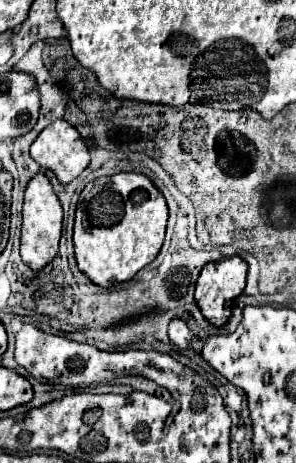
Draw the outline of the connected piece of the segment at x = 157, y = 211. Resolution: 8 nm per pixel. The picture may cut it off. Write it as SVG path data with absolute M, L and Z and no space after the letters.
M120 172L114 176L96 178L80 194L76 220L74 220L74 252L78 270L86 274L94 284L108 288L114 282L126 282L136 276L144 266L148 266L160 252L166 234L168 206L162 192L150 182L148 176L140 172Z

